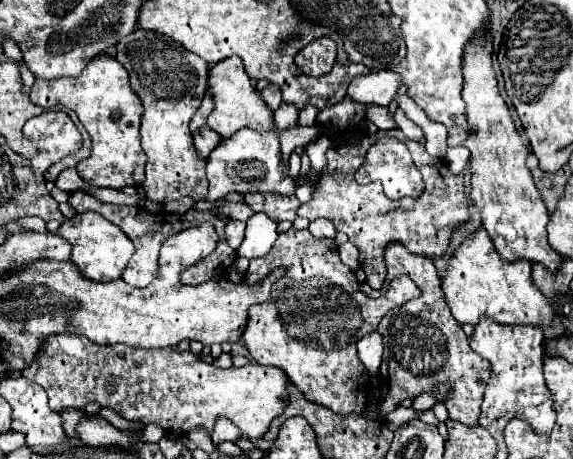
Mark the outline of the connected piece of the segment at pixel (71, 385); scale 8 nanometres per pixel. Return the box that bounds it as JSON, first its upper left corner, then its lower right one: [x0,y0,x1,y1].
[23,334,289,440]

